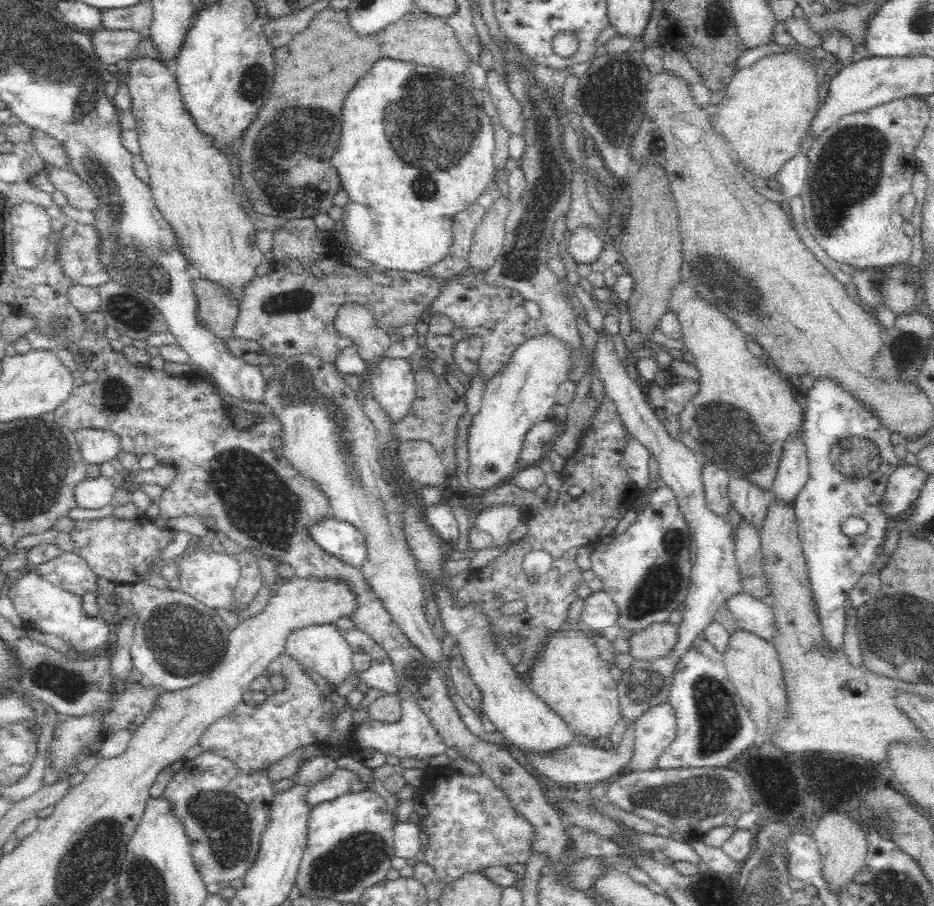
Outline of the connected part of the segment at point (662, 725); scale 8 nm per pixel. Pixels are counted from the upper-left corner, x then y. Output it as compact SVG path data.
M668 704L647 710L634 726L632 773L656 769L658 757L664 754L676 734L676 719Z

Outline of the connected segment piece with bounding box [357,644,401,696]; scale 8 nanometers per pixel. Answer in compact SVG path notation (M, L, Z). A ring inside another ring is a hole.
M375 644L370 654L371 665L369 669L357 674L358 680L380 690L382 696L397 696L401 689L386 649Z

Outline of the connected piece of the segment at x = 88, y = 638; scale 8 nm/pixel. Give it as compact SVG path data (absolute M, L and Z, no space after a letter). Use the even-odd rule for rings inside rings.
M31 571L20 576L9 589L9 597L23 621L24 630L36 629L41 633L53 634L68 645L70 652L76 652L77 657L92 657L104 651L113 631L99 616L88 616L81 606L81 598L70 592L42 580L38 574Z

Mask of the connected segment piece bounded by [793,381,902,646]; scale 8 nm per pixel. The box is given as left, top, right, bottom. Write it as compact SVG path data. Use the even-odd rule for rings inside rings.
M816 381L812 390L806 391L807 410L805 411L805 447L809 479L806 486L799 492L793 504L796 515L797 535L800 539L807 574L818 606L818 616L824 627L824 635L831 644L843 644L846 628L846 613L844 602L855 588L862 575L871 573L872 563L877 557L877 549L883 546L885 531L892 521L878 513L878 502L884 492L884 486L890 475L901 465L901 461L894 453L894 446L890 443L890 432L878 424L878 419L862 408L850 395L842 393L830 381ZM848 518L862 518L868 523L866 532L848 536L844 534L843 522Z

